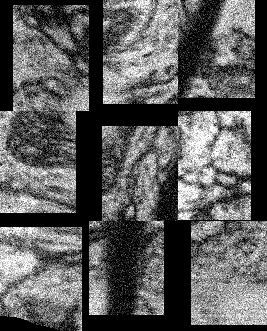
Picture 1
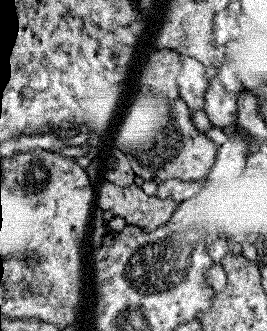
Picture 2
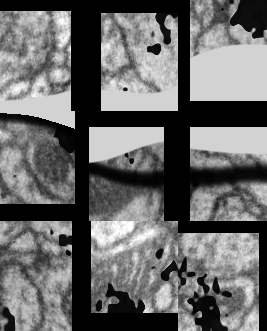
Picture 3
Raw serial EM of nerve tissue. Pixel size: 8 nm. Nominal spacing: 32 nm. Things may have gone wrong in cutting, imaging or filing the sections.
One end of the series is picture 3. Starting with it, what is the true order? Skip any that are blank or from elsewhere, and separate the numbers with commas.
3, 2, 1

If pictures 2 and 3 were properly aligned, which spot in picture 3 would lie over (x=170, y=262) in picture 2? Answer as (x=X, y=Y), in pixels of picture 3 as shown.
(x=128, y=284)

